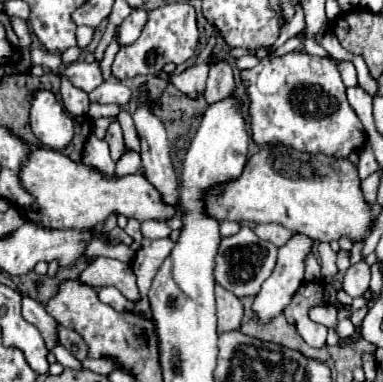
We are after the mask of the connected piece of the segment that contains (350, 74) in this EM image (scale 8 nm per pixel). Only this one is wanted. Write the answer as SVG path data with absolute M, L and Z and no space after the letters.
M336 60L336 66L340 70L340 76L342 76L342 82L346 86L354 86L356 84L356 68L352 62L346 62L346 60Z

